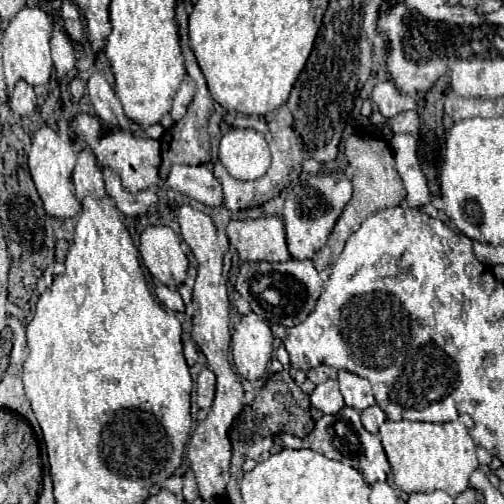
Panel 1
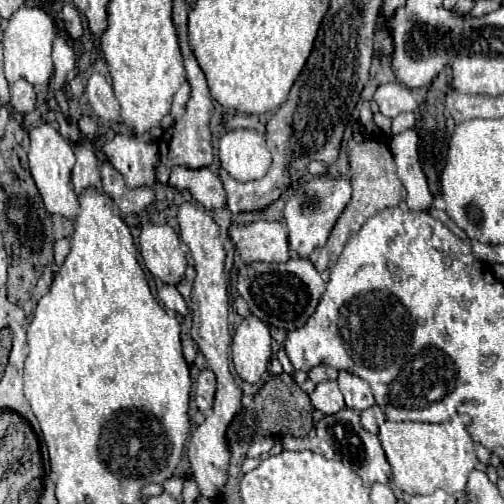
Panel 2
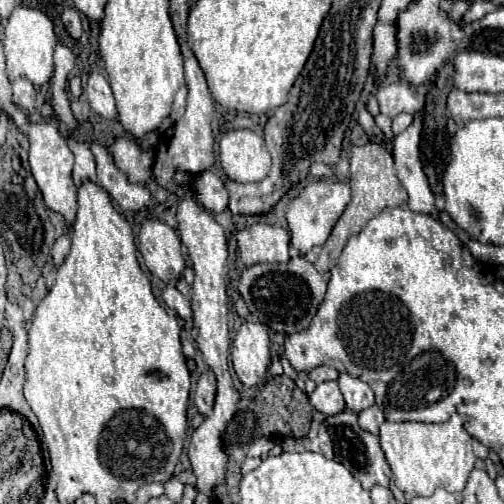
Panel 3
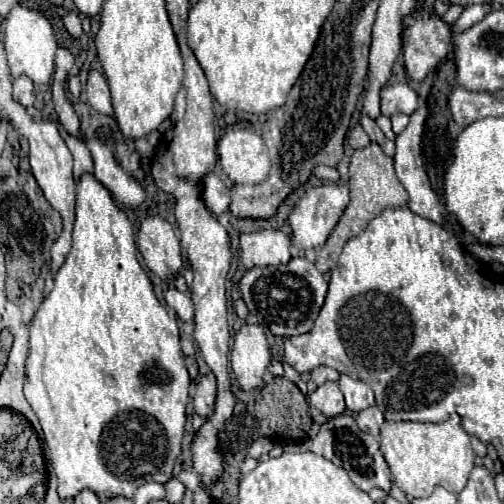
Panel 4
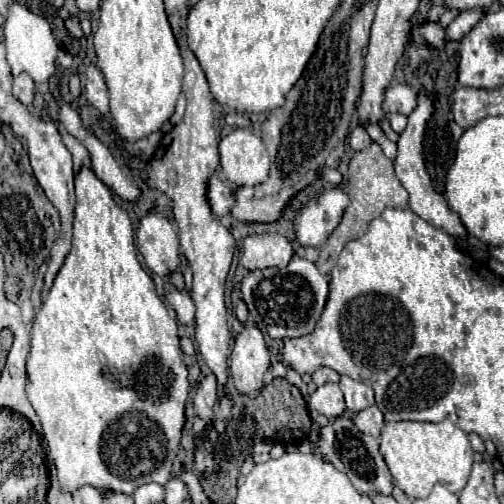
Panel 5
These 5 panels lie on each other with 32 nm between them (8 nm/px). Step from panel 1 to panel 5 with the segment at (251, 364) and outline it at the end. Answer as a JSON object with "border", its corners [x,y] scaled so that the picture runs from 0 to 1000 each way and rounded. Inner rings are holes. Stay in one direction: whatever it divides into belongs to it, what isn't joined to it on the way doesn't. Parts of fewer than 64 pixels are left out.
{"border":[[[484,647],[468,667],[456,702],[456,738],[480,782],[500,782],[524,766],[524,738],[536,726],[536,694],[512,647]]]}

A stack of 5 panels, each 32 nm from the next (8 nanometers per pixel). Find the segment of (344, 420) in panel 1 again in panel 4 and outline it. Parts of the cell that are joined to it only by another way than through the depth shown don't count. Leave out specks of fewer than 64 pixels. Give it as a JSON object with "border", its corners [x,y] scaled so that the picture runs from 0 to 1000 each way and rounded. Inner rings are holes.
{"border":[[[694,817],[651,829],[651,837],[631,849],[627,865],[615,869],[611,893],[639,901],[643,909],[679,925],[694,940],[694,948],[706,956],[706,964],[718,968],[722,976],[734,976],[738,968],[758,968],[766,976],[774,972],[774,960],[778,960],[774,956],[774,929],[762,913],[762,901],[754,897],[754,877],[738,861],[718,857],[706,841],[702,821],[694,821]]]}

